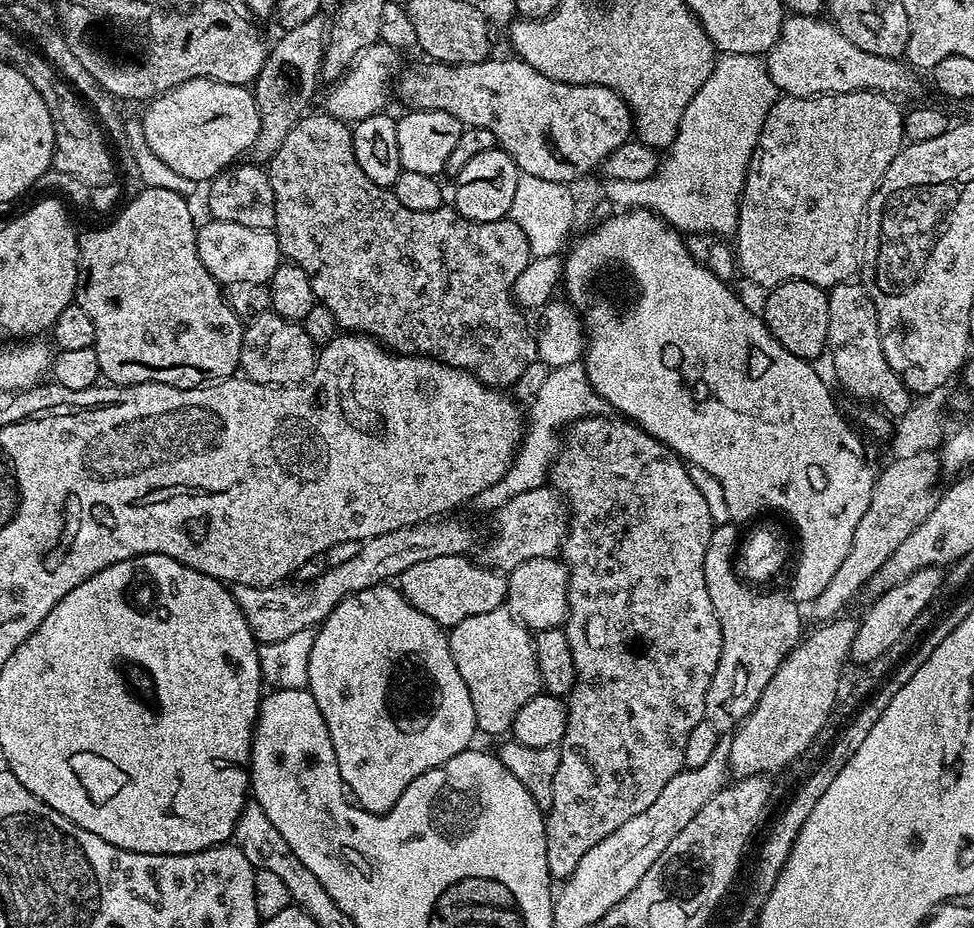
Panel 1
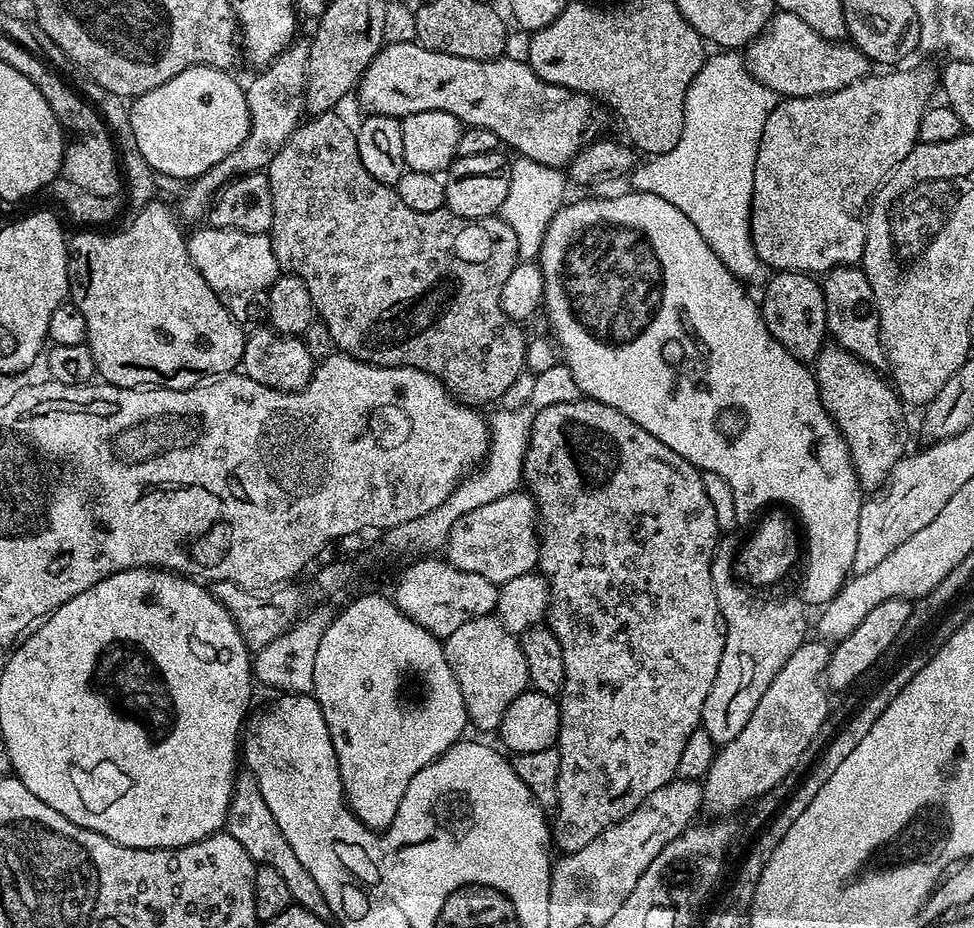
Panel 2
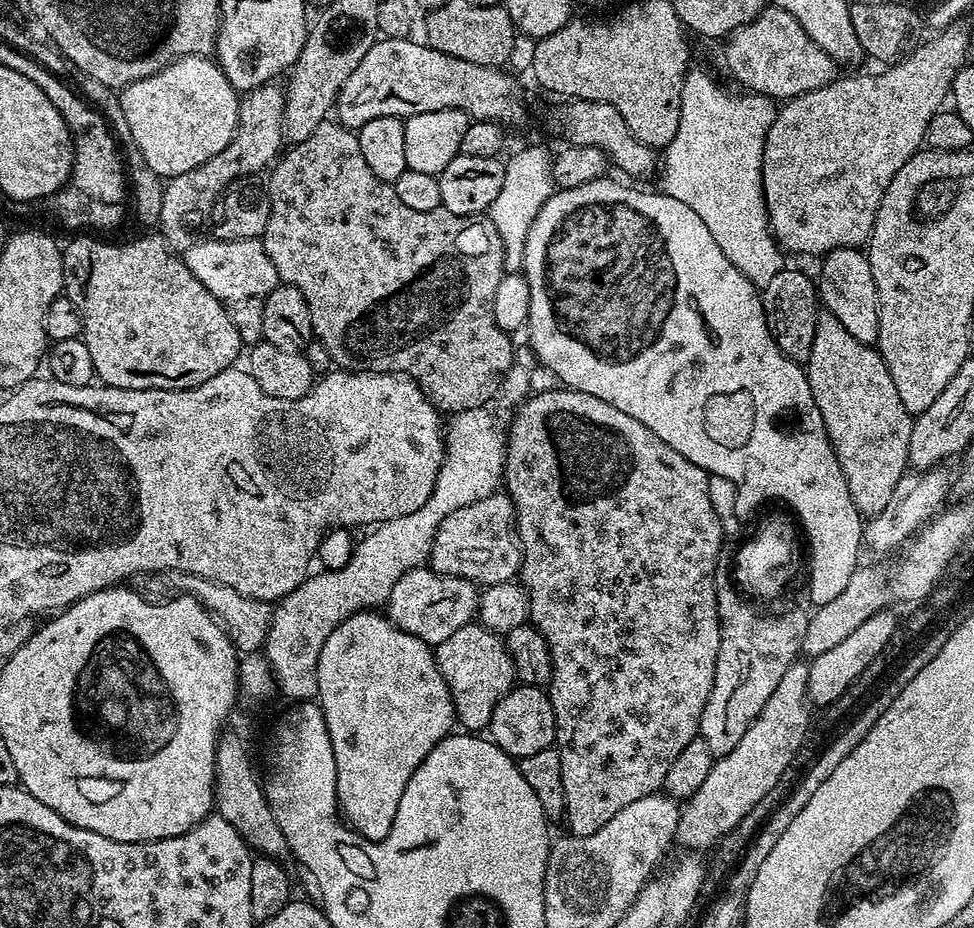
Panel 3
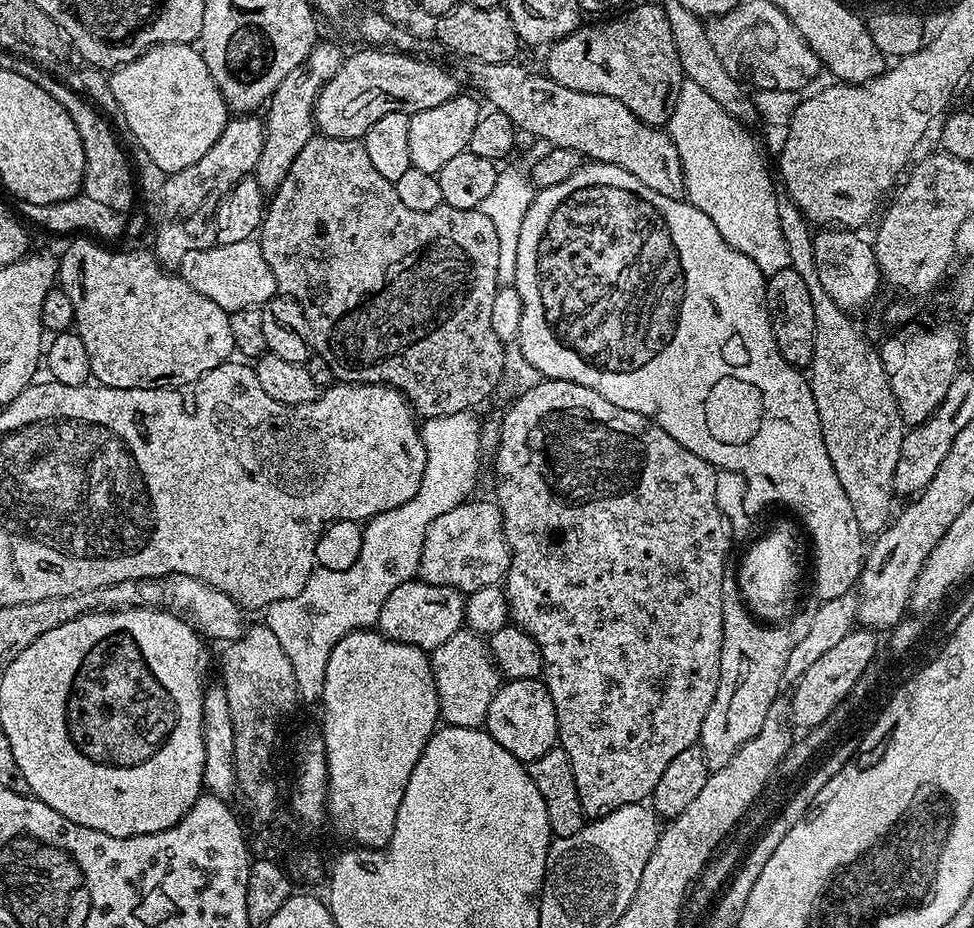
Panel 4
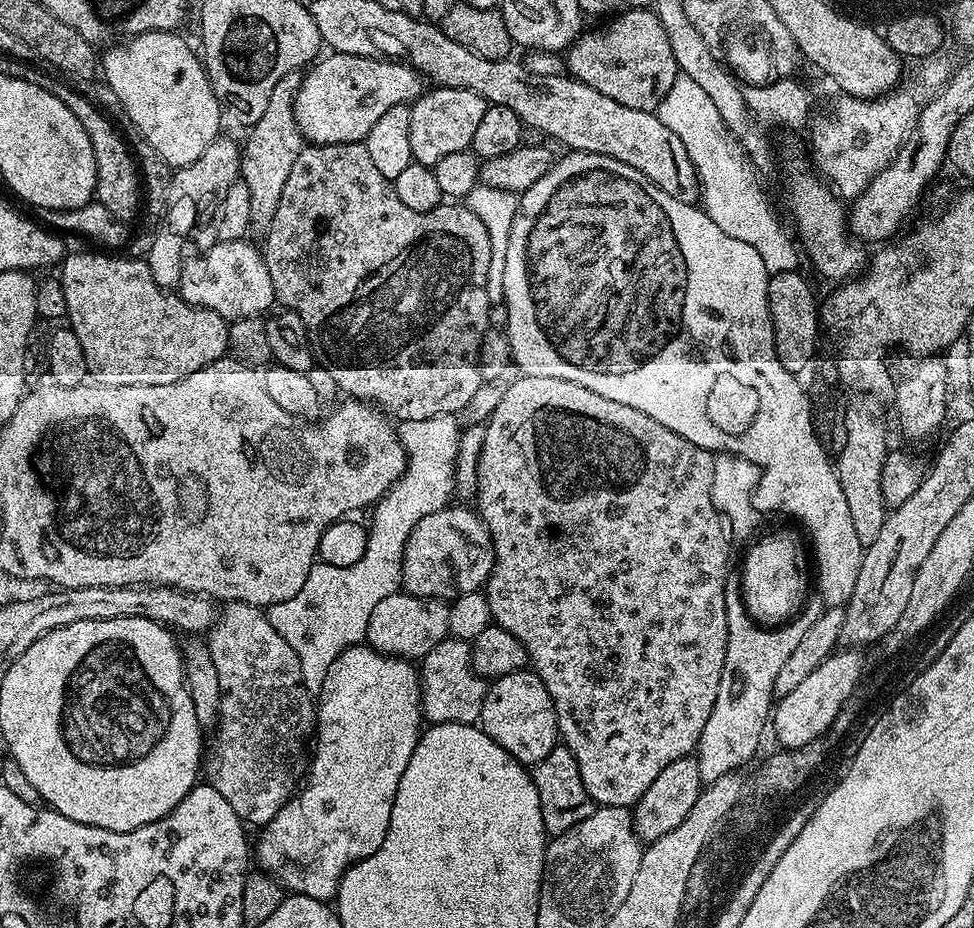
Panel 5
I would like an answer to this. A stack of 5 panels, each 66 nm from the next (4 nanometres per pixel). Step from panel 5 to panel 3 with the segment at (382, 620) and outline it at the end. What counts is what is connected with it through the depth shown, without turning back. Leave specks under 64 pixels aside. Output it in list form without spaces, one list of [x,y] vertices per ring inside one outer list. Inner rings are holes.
[[[421,566],[402,574],[402,578],[398,578],[386,605],[386,615],[406,634],[414,634],[414,638],[422,638],[422,642],[435,646],[446,642],[446,638],[450,638],[454,630],[462,630],[462,626],[473,623],[477,619],[480,593],[481,589],[466,578],[438,574],[431,566]]]

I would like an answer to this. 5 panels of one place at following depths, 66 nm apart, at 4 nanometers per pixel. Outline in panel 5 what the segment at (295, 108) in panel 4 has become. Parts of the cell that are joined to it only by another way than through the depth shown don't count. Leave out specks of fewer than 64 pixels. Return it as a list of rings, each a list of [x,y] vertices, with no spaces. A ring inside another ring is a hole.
[[[291,72],[282,78],[282,82],[278,82],[278,86],[274,86],[262,118],[258,118],[258,122],[247,129],[248,137],[242,140],[240,179],[246,182],[250,190],[252,223],[256,226],[267,226],[274,218],[274,210],[278,210],[282,190],[286,187],[286,177],[290,175],[300,151],[306,147],[294,118],[294,102],[301,79],[300,72]]]

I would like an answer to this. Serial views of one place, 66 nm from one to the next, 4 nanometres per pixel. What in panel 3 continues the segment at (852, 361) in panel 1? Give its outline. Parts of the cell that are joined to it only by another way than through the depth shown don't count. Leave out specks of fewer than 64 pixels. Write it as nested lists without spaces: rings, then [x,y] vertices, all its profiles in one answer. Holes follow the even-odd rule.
[[[836,248],[827,253],[819,264],[819,303],[831,311],[854,338],[864,344],[875,345],[880,329],[880,303],[874,286],[874,274],[870,274],[867,255],[860,248]]]

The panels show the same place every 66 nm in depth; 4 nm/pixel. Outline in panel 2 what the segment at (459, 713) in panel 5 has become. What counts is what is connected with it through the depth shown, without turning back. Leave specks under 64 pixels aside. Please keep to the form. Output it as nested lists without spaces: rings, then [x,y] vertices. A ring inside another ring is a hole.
[[[495,615],[483,616],[482,618],[474,618],[470,622],[465,622],[463,626],[458,626],[458,630],[454,630],[454,634],[450,634],[443,641],[444,653],[446,654],[446,662],[450,662],[450,670],[454,670],[454,678],[458,678],[458,690],[462,690],[462,702],[466,702],[466,714],[470,721],[471,727],[477,728],[480,732],[495,733],[500,727],[502,718],[506,714],[506,710],[510,706],[510,702],[514,702],[514,698],[518,698],[518,694],[529,691],[528,671],[526,670],[526,654],[522,654],[522,646],[519,639],[513,633],[507,632],[501,626],[500,621]]]

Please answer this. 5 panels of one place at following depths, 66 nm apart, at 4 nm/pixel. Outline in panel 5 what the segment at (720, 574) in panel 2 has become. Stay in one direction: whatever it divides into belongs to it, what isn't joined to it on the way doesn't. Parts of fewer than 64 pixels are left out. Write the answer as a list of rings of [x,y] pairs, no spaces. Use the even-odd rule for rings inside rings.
[[[730,574],[724,583],[726,590],[726,662],[722,666],[722,682],[718,682],[718,698],[714,698],[714,710],[706,718],[700,740],[696,744],[695,758],[701,781],[713,784],[718,778],[733,775],[760,748],[764,728],[769,727],[770,713],[774,708],[774,682],[782,666],[798,642],[818,622],[825,610],[823,598],[816,595],[808,610],[791,617],[781,628],[763,628],[748,615],[740,587],[740,576]]]

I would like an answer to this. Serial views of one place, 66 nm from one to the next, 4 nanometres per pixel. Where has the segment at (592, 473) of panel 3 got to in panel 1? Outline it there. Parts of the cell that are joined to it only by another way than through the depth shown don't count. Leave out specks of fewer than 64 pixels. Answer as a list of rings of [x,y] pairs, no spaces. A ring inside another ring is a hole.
[[[612,414],[585,416],[584,419],[574,420],[567,425],[562,436],[563,447],[556,453],[550,469],[551,487],[560,493],[569,515],[568,533],[565,534],[562,545],[562,563],[568,569],[568,618],[562,627],[570,642],[570,654],[574,654],[576,671],[572,692],[566,697],[566,734],[558,745],[560,765],[558,774],[554,774],[554,806],[550,806],[544,822],[548,872],[560,882],[574,874],[574,866],[582,862],[582,854],[586,854],[590,846],[598,846],[598,842],[602,842],[606,834],[614,834],[614,830],[618,830],[618,826],[625,822],[630,822],[634,814],[642,814],[642,810],[649,808],[654,803],[654,798],[662,794],[666,782],[670,782],[674,774],[682,771],[686,738],[690,738],[690,730],[694,730],[698,722],[705,720],[706,690],[710,690],[710,682],[714,678],[714,670],[718,670],[718,658],[722,654],[722,630],[714,614],[714,602],[710,602],[710,590],[706,590],[704,569],[706,546],[710,546],[710,534],[714,527],[710,509],[707,508],[702,493],[698,491],[698,486],[694,486],[694,478],[690,478],[688,464],[672,449],[654,439],[649,432],[643,432],[631,420],[608,415]]]

